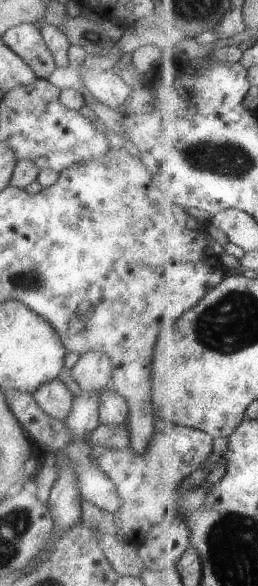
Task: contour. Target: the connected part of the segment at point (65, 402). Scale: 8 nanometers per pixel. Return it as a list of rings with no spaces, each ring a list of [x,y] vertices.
[[[60,377],[40,386],[32,396],[46,414],[62,422],[69,417],[74,395]]]

